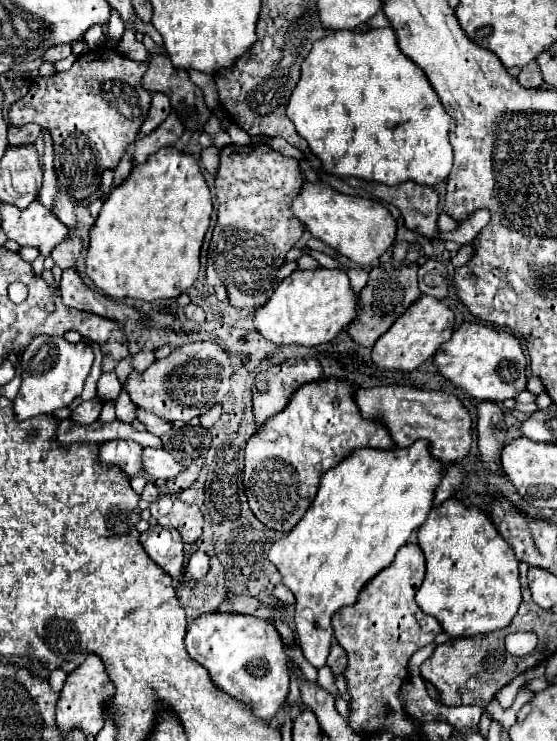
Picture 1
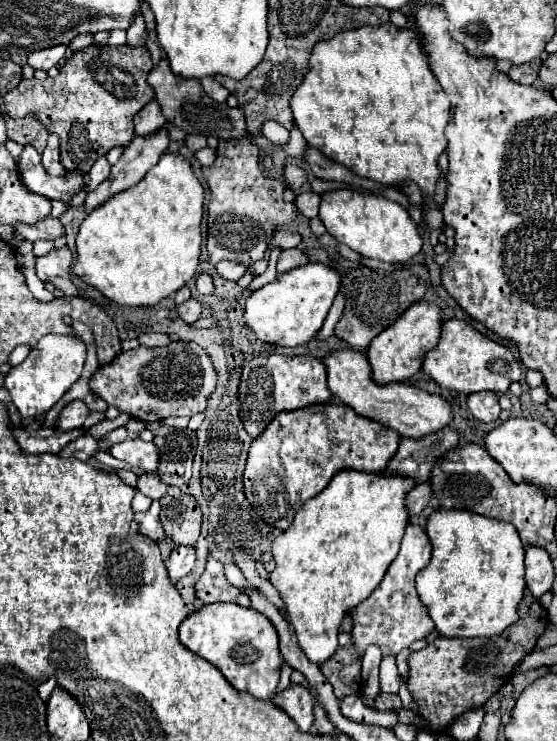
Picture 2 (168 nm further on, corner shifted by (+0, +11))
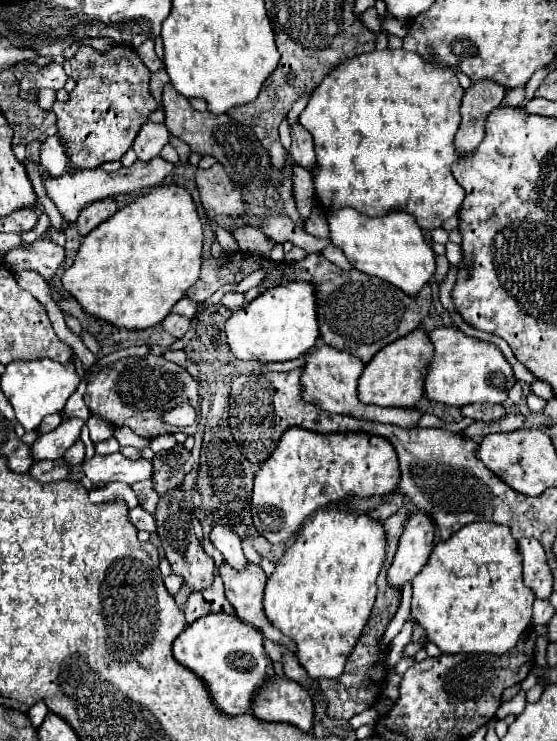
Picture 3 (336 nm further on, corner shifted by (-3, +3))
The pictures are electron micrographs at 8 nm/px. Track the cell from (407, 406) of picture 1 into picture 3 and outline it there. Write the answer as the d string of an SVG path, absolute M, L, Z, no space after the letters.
M327 344L315 346L305 354L305 368L301 374L301 390L303 390L303 400L307 404L315 404L325 412L331 414L349 414L353 418L363 418L363 420L373 420L373 422L383 422L383 424L395 424L401 428L415 428L421 412L419 410L407 410L407 408L381 408L381 406L371 406L363 404L357 398L357 380L361 376L363 362L355 360L349 352L335 350Z

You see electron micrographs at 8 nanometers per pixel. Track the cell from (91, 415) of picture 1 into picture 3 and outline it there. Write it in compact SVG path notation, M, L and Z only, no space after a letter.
M69 418L61 422L55 430L41 434L33 444L31 444L31 456L33 460L57 460L61 458L77 440L83 428L83 420L79 418Z

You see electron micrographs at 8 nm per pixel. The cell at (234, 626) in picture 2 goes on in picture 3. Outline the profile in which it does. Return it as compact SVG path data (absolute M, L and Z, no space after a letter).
M231 614L201 616L189 624L173 642L175 660L203 680L215 708L227 716L251 712L255 690L275 674L269 656L263 650L263 634L237 620Z

